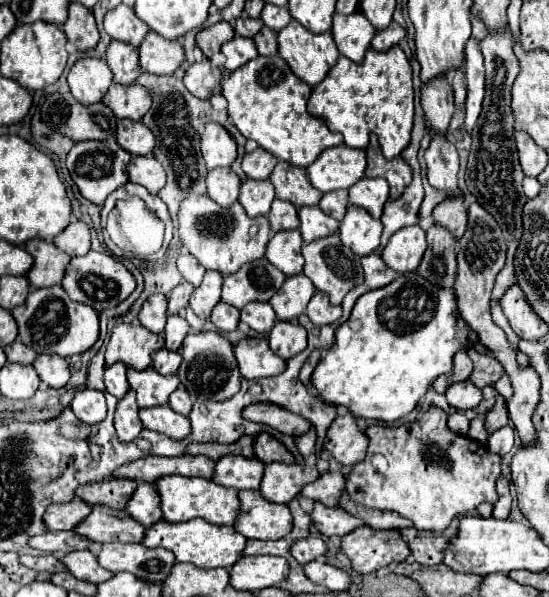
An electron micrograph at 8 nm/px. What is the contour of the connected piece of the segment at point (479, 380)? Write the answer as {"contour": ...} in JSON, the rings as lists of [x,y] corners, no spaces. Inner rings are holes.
{"contour":[[[472,348],[468,349],[468,355],[474,364],[474,372],[472,372],[470,380],[476,386],[480,386],[480,388],[494,386],[500,380],[500,376],[504,374],[504,366],[496,358],[481,354]]]}

